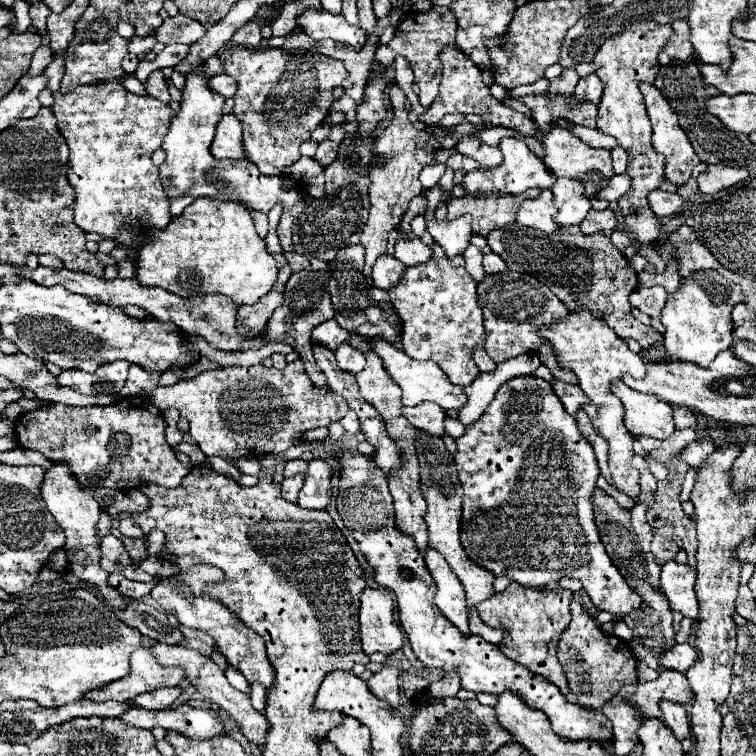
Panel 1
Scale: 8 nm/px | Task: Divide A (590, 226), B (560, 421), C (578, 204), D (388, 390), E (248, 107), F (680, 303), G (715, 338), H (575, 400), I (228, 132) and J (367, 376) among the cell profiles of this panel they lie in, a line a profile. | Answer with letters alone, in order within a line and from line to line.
A
B
C
D J
E
F G
H
I

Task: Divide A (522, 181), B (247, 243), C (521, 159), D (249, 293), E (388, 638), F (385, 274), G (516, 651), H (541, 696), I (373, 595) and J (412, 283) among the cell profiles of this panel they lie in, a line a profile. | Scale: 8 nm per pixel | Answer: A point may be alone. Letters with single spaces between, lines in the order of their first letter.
A C
B D
E I
F
G
H
J

